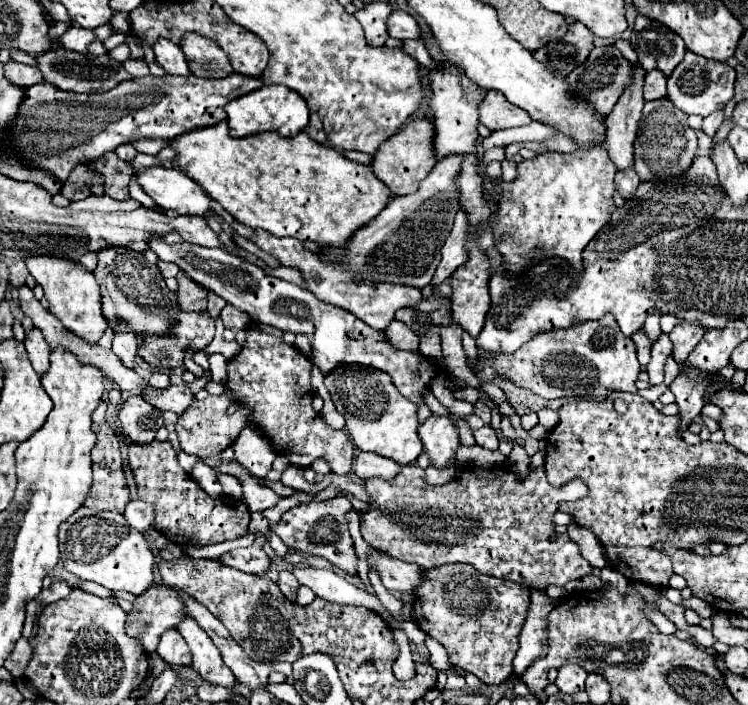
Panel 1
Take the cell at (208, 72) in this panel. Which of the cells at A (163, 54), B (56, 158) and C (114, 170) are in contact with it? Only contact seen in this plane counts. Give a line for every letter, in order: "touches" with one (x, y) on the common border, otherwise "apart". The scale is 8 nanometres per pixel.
A: touches (185, 58)
B: touches (211, 78)
C: apart

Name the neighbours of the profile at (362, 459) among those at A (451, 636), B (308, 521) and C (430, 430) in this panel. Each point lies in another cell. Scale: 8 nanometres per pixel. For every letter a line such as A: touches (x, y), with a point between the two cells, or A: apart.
A: apart
B: apart
C: apart

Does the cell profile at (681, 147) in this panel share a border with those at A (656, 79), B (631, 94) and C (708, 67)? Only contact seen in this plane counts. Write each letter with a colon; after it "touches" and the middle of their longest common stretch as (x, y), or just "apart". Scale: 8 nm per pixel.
A: touches (656, 99)
B: touches (636, 133)
C: touches (676, 106)

